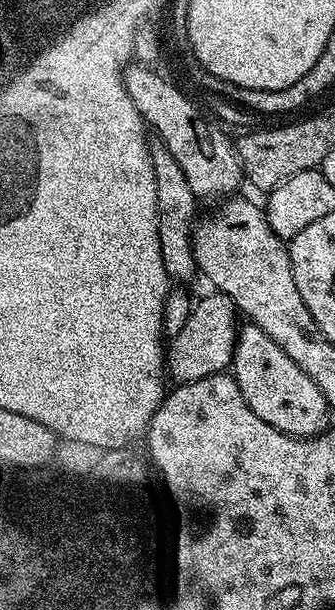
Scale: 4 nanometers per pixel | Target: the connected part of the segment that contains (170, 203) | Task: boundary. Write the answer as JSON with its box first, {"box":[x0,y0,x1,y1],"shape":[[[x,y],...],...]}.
{"box":[149,144,199,283],"shape":[[[150,144],[149,158],[155,175],[157,230],[159,231],[159,253],[163,255],[163,267],[167,271],[170,282],[185,283],[181,281],[189,281],[193,276],[196,278],[199,273],[193,254],[193,231],[195,218],[198,216],[199,199],[191,191],[191,185],[187,183],[183,169],[179,167],[179,163],[175,163],[175,157],[171,155],[171,151],[167,151],[165,145]]]}

